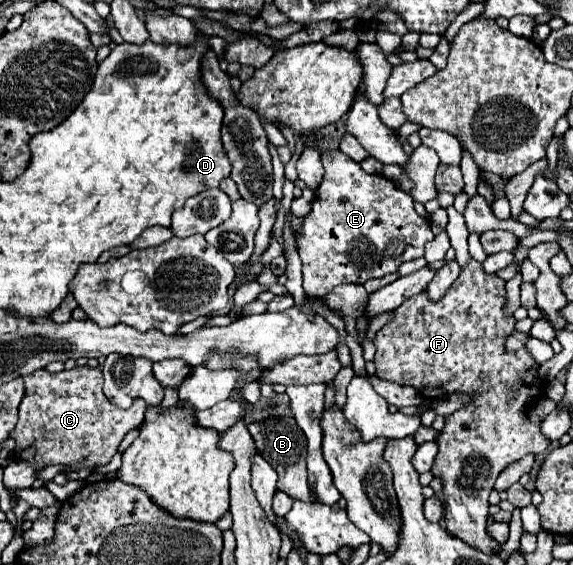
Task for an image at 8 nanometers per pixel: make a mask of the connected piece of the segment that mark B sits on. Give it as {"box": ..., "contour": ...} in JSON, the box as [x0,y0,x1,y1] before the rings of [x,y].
{"box":[248,417,318,501],"contour":[[[270,417],[266,421],[250,423],[248,431],[256,443],[258,453],[272,465],[272,469],[278,473],[278,489],[284,491],[292,499],[300,501],[318,501],[316,495],[310,489],[308,483],[308,471],[306,471],[306,437],[302,429],[296,425],[294,417]]]}

